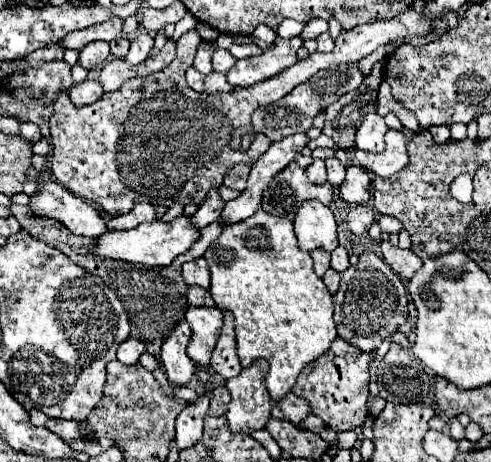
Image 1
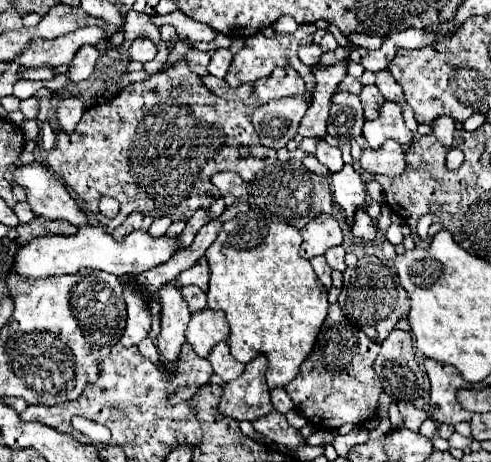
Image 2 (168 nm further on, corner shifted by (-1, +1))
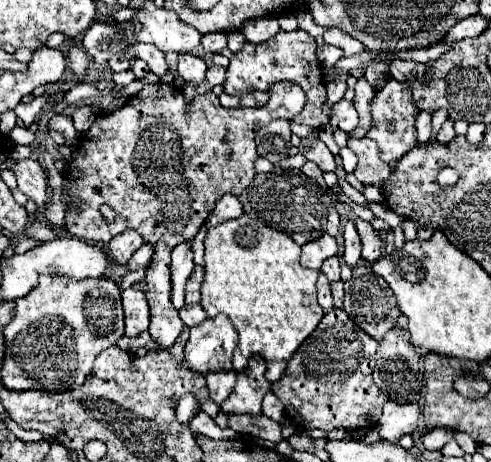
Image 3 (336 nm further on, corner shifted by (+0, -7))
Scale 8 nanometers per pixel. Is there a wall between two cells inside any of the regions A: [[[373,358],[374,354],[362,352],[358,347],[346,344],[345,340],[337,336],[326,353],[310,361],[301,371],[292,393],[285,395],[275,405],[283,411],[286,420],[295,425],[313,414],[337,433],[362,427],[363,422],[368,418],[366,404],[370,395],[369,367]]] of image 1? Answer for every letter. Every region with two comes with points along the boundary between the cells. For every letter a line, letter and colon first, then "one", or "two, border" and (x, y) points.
A: two, border (292, 391), (308, 402), (312, 413)

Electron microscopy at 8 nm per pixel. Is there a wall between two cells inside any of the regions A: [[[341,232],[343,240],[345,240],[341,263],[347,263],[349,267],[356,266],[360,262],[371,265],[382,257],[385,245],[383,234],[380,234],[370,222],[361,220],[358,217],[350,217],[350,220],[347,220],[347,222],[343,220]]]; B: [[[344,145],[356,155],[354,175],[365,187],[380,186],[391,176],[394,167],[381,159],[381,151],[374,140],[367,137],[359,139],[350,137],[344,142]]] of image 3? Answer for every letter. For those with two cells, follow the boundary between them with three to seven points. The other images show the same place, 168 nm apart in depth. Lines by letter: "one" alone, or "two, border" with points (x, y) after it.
A: two, border (354, 218), (354, 225), (361, 242), (361, 261)
B: one

